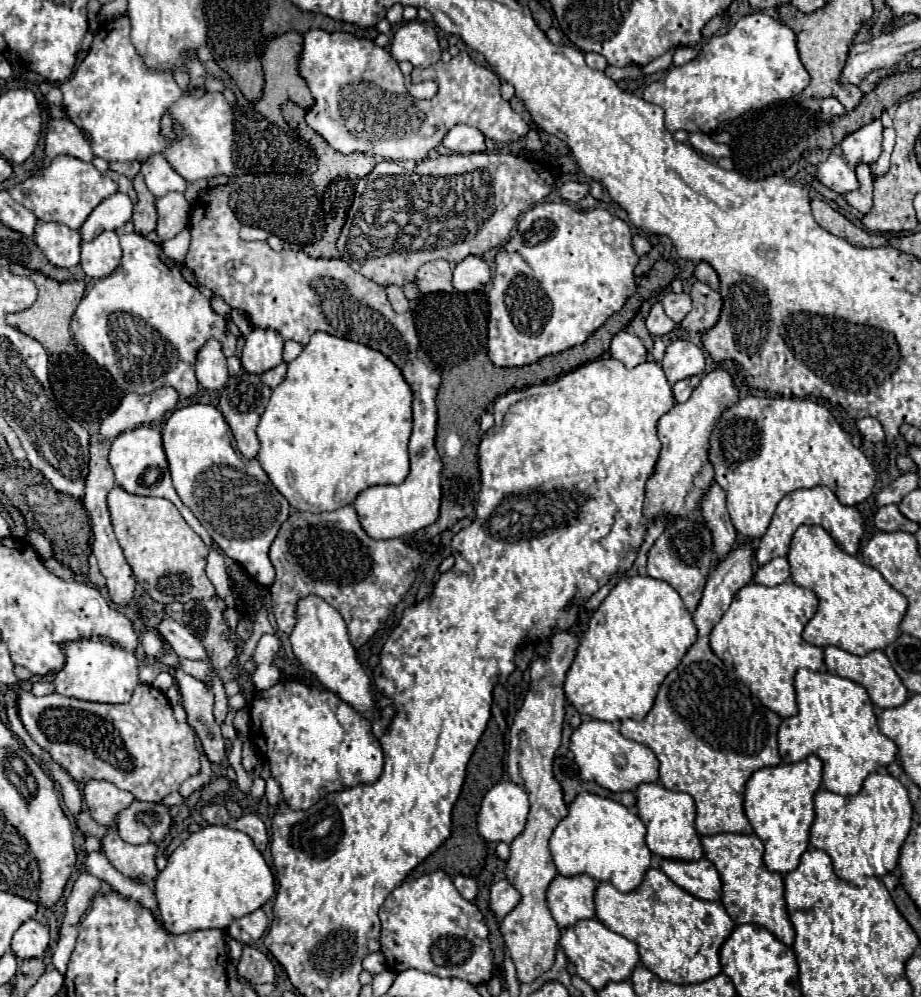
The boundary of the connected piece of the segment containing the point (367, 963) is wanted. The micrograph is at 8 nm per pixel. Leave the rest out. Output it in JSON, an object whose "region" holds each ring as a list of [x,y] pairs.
{"region":[[[372,952],[372,954],[368,954],[368,956],[362,960],[362,968],[368,970],[368,972],[372,972],[372,974],[384,972],[386,966],[384,966],[384,956],[382,956],[382,952]]]}

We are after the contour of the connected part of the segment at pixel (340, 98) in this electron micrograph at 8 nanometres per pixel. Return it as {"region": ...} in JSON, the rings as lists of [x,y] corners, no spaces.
{"region":[[[308,30],[302,40],[298,72],[314,98],[314,106],[306,112],[306,124],[342,154],[372,152],[384,160],[424,160],[456,124],[474,126],[496,142],[514,142],[530,130],[510,104],[502,100],[498,74],[476,64],[466,50],[448,64],[440,60],[428,68],[414,68],[414,84],[424,80],[438,84],[434,98],[416,100],[406,90],[398,62],[372,40],[326,30]]]}

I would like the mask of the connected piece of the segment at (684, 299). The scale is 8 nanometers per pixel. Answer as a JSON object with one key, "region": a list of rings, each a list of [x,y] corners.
{"region":[[[666,292],[662,296],[662,304],[664,304],[664,312],[676,322],[680,324],[684,320],[684,316],[692,310],[692,298],[686,292]]]}

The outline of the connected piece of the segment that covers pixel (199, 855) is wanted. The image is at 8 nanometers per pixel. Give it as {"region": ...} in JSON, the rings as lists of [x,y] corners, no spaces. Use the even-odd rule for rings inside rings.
{"region":[[[206,826],[190,834],[170,854],[166,868],[156,878],[154,892],[168,932],[184,934],[204,928],[226,930],[232,920],[258,910],[274,896],[274,876],[244,832],[226,826]]]}

